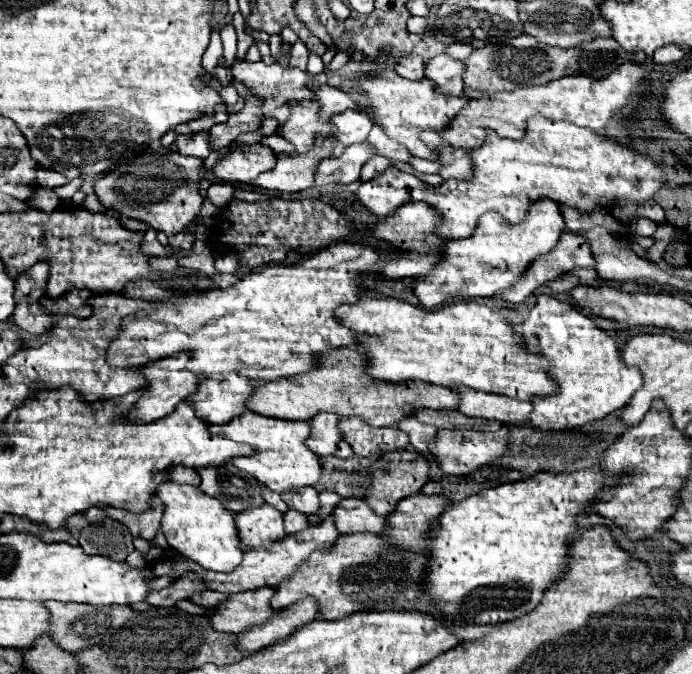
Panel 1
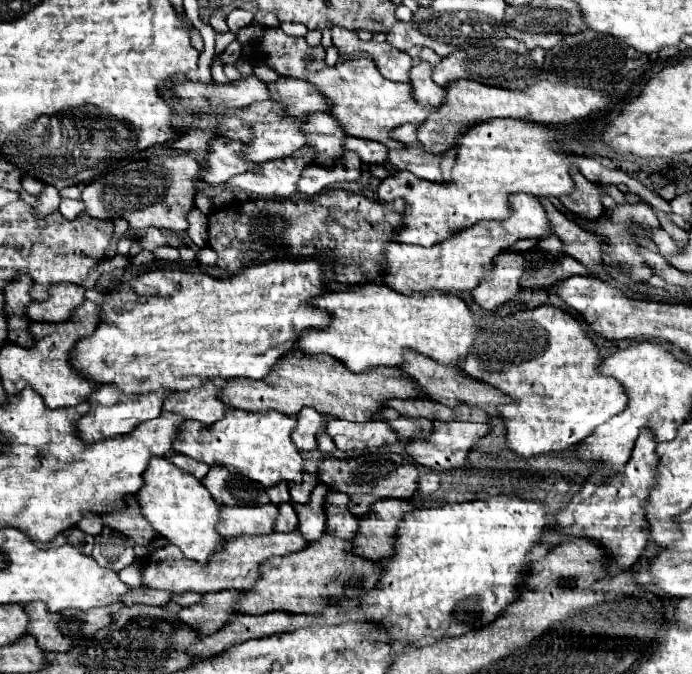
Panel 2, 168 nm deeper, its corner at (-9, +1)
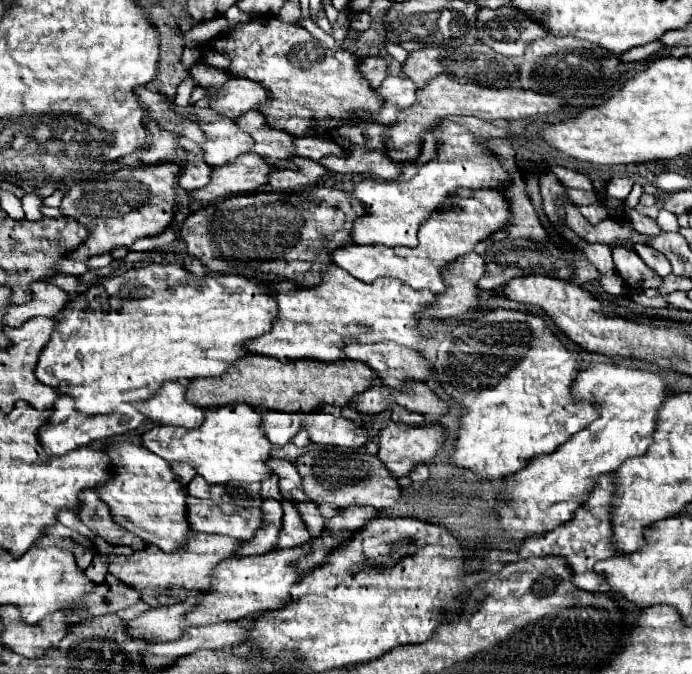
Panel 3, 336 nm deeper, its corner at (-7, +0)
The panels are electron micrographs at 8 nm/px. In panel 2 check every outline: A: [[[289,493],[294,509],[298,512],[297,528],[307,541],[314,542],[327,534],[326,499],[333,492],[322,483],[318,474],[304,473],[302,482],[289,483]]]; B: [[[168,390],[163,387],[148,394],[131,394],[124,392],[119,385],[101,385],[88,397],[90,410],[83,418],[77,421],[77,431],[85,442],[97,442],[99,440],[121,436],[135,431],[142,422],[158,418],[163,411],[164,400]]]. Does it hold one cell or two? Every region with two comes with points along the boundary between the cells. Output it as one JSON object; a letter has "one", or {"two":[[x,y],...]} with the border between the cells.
{"A":{"two":[[320,480],[313,488],[307,501],[294,503]]},"B":"one"}

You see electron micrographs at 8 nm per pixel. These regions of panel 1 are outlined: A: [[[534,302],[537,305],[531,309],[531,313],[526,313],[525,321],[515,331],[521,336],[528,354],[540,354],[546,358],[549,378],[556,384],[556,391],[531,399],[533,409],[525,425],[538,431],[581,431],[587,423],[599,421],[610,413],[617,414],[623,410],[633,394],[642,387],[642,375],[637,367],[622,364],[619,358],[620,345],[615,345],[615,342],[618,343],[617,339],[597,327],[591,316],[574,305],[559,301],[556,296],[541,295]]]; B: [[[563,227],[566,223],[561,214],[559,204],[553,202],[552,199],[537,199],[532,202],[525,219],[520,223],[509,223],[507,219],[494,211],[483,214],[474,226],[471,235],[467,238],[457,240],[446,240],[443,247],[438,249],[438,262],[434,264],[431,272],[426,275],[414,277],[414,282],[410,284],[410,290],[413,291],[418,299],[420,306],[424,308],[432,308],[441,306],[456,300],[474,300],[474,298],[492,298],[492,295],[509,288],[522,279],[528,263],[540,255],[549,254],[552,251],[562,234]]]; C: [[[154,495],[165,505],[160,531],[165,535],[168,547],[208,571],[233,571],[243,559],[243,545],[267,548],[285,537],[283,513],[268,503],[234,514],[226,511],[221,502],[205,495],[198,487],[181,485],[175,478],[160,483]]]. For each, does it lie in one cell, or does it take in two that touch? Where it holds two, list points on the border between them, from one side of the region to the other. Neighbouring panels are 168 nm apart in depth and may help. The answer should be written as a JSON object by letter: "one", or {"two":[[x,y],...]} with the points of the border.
{"A":"one","B":"one","C":{"two":[[236,514],[234,516],[236,534],[243,544]]}}

